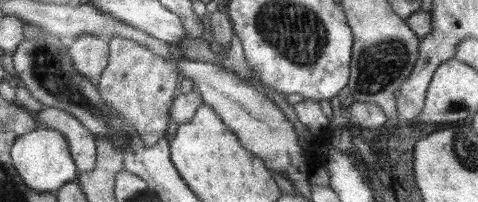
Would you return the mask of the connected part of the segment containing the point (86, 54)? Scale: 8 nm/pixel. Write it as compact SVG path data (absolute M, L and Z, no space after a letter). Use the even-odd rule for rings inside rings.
M86 34L71 41L70 45L71 55L78 70L99 86L103 73L110 65L110 42L103 40L99 35Z

